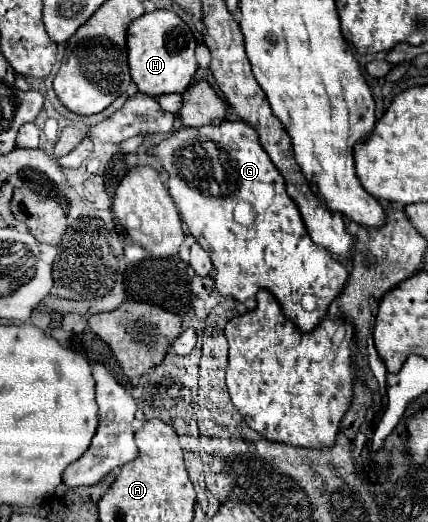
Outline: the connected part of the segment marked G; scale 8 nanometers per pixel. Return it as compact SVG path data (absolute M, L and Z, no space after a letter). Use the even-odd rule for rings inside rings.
M223 121L221 125L199 129L183 127L161 141L151 153L161 159L163 169L169 173L167 189L183 223L195 241L209 253L217 269L217 291L233 297L251 311L257 307L257 291L267 289L279 301L283 315L291 319L299 331L313 331L327 315L331 301L343 291L349 273L327 253L327 249L315 245L307 235L299 209L285 191L285 179L259 143L259 133L245 121Z

